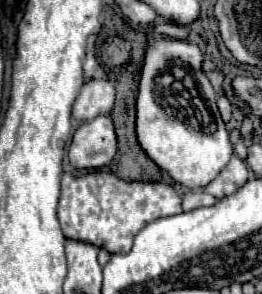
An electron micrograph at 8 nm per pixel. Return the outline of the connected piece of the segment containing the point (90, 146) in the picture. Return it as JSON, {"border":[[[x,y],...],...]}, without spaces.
{"border":[[[100,115],[96,119],[84,121],[72,137],[68,155],[70,165],[76,169],[96,171],[110,165],[116,155],[116,135],[112,119],[108,115]]]}

